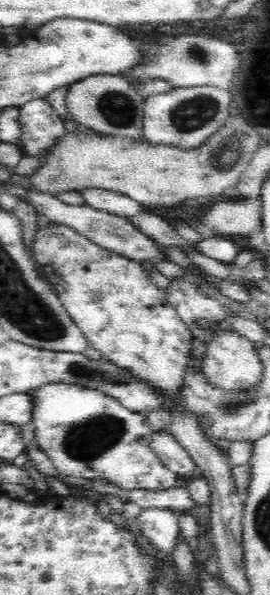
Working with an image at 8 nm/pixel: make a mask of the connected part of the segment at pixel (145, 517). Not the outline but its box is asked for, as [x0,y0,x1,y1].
[137,508,180,559]

